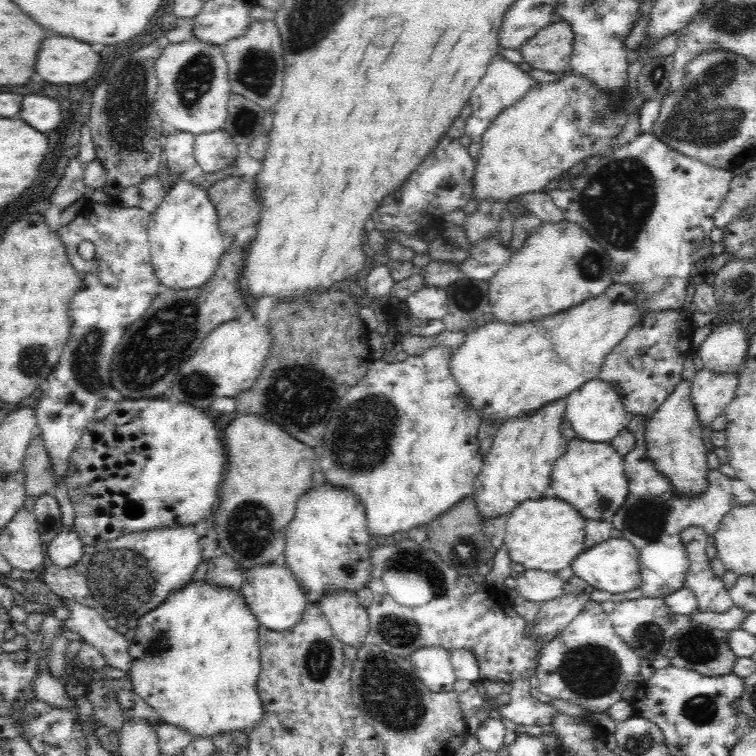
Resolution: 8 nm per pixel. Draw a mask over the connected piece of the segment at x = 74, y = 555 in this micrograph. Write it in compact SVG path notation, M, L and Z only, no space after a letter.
M74 525L62 527L56 536L46 543L47 555L58 566L70 566L83 553L82 539Z

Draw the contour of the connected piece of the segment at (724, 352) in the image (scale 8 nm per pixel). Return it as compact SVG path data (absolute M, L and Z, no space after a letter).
M733 318L724 325L713 326L711 333L696 349L696 356L702 360L704 367L716 373L740 372L749 337Z

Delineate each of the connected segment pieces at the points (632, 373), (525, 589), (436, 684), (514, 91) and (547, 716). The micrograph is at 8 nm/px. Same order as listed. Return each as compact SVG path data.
M666 309L647 312L626 338L606 356L598 377L612 383L628 415L650 418L682 380L685 358L694 350L691 309Z
M525 570L516 578L515 588L530 602L543 604L558 599L563 594L563 581L554 573Z
M441 646L417 648L410 654L416 676L435 693L452 692L457 678L450 660L450 651Z
M494 56L492 62L488 64L488 72L480 79L470 96L472 112L466 118L463 135L471 138L471 142L481 142L486 127L496 118L496 115L522 99L534 84L535 81L530 78L528 72L519 69L518 64L506 59L502 60L502 56Z
M528 678L513 680L513 689L509 692L510 701L499 707L500 719L524 724L524 726L542 726L552 720L552 716L558 714L548 703L540 702L532 697L529 689L532 686Z

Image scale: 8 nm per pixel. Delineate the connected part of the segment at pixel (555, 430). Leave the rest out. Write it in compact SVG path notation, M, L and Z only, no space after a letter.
M567 399L553 400L540 408L525 412L521 417L506 420L498 428L492 449L483 461L482 473L474 483L474 492L478 494L475 504L482 517L494 517L510 514L516 506L524 500L542 500L550 494L550 476L556 463L567 451L569 441L562 435L562 426L565 417Z

